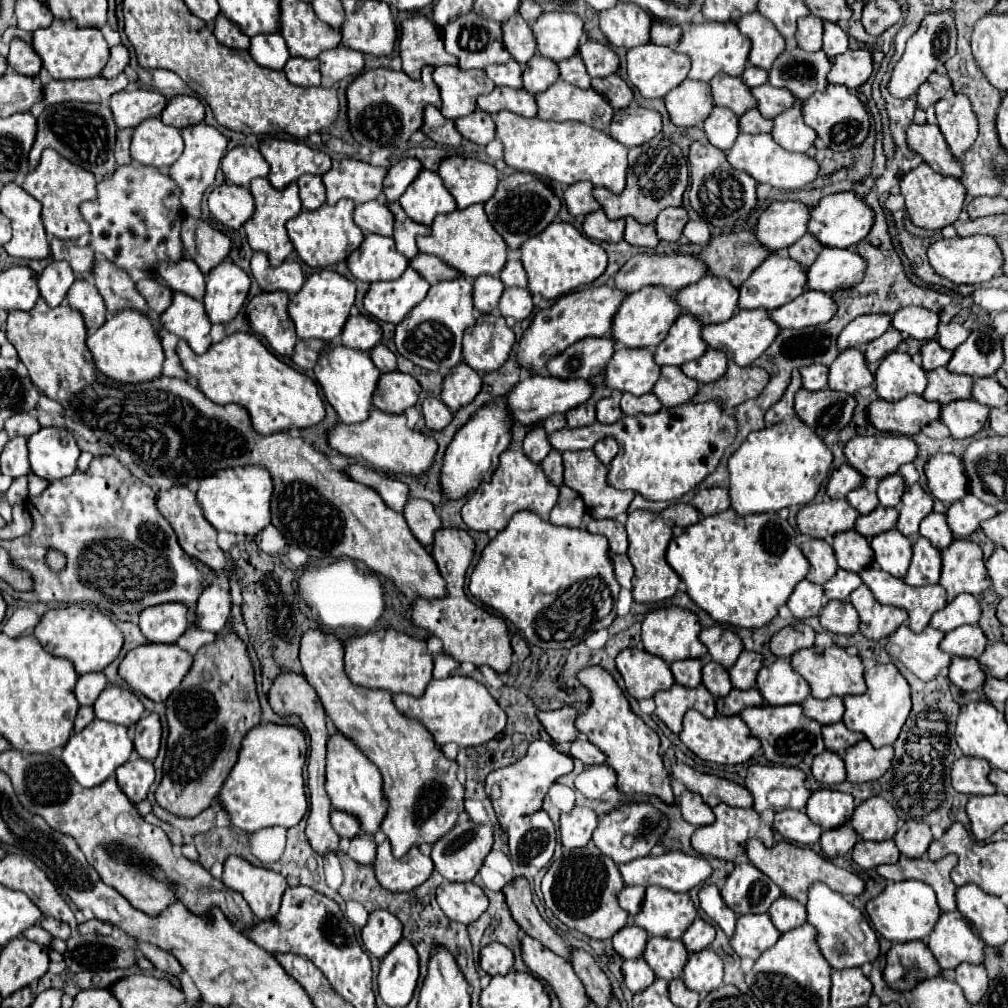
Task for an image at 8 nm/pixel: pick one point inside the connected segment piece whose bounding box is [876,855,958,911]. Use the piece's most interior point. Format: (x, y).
(936, 873)

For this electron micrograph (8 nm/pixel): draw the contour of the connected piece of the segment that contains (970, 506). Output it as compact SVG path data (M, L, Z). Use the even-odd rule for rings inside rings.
M968 493L962 497L962 501L956 501L954 505L948 507L946 511L946 521L950 531L956 537L968 537L980 527L980 521L994 517L998 511L990 505L984 505L978 497Z

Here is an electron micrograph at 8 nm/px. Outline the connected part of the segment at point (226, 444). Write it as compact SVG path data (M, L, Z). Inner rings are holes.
M38 297L32 311L10 311L6 323L6 337L16 347L20 361L28 367L28 375L38 385L38 389L58 401L64 409L64 417L74 419L76 423L84 423L98 441L116 445L120 449L128 449L132 453L134 463L152 477L168 477L172 481L180 481L182 485L192 479L210 477L222 469L234 465L264 465L274 481L272 495L272 525L282 531L290 545L300 547L314 559L324 557L350 557L354 561L362 561L372 573L384 575L390 579L400 593L406 595L410 605L416 599L442 599L446 597L446 583L436 567L436 561L428 549L410 533L404 515L392 511L374 489L356 483L348 477L344 469L338 469L330 463L330 459L316 451L304 439L292 437L288 431L278 431L272 435L258 435L252 425L246 409L240 405L216 405L206 395L198 393L188 381L178 377L158 375L154 381L144 383L116 383L114 379L96 371L92 353L86 347L86 325L82 315L70 305L62 303L58 307L48 307L42 297Z

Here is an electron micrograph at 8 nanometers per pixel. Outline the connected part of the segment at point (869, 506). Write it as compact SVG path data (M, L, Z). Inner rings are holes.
M864 485L858 487L858 489L854 489L854 491L850 491L850 493L846 495L846 501L848 501L860 515L868 515L872 509L878 507L878 497L876 497L876 493L870 493Z

